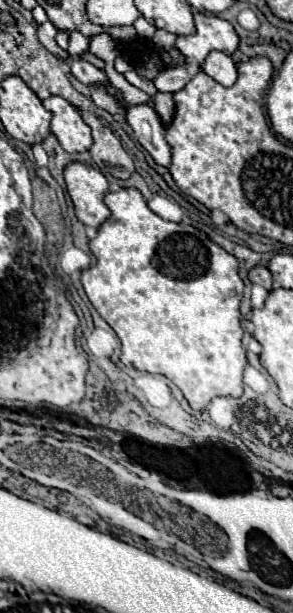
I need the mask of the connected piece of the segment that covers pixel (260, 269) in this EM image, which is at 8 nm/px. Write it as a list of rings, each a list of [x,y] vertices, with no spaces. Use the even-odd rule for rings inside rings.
[[[255,266],[253,270],[249,270],[249,280],[251,280],[253,284],[263,286],[265,290],[271,290],[271,288],[273,288],[271,272],[269,272],[265,266]]]

